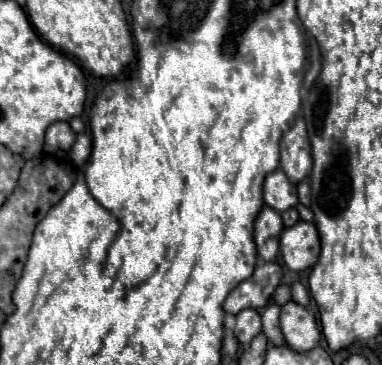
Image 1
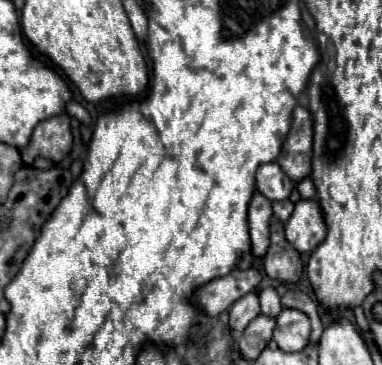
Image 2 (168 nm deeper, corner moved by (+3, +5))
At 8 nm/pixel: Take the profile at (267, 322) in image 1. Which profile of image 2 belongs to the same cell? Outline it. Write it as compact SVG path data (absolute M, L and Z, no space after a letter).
M266 287L258 293L260 297L260 307L262 307L262 315L268 317L278 317L278 313L282 311L282 303L280 303L280 295L276 293L274 287Z

